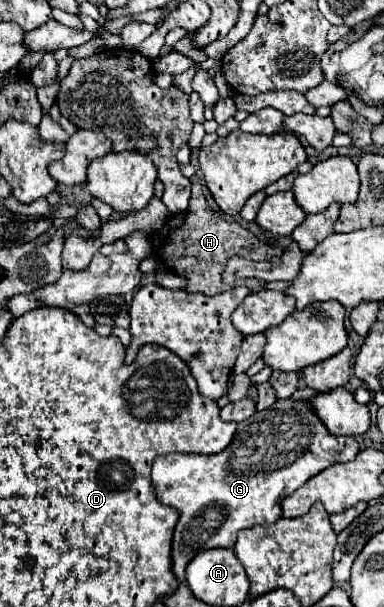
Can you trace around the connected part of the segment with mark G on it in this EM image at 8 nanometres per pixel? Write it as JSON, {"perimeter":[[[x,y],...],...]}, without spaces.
{"perimeter":[[[277,400],[275,408],[255,412],[251,418],[239,422],[233,436],[233,444],[219,454],[167,454],[157,456],[151,470],[151,484],[161,504],[179,510],[179,522],[171,542],[171,570],[177,582],[185,580],[185,568],[203,550],[233,548],[237,532],[255,524],[273,524],[281,518],[281,500],[293,494],[309,478],[333,466],[335,462],[353,460],[359,452],[359,444],[349,436],[331,436],[321,420],[311,412],[305,400]]]}

